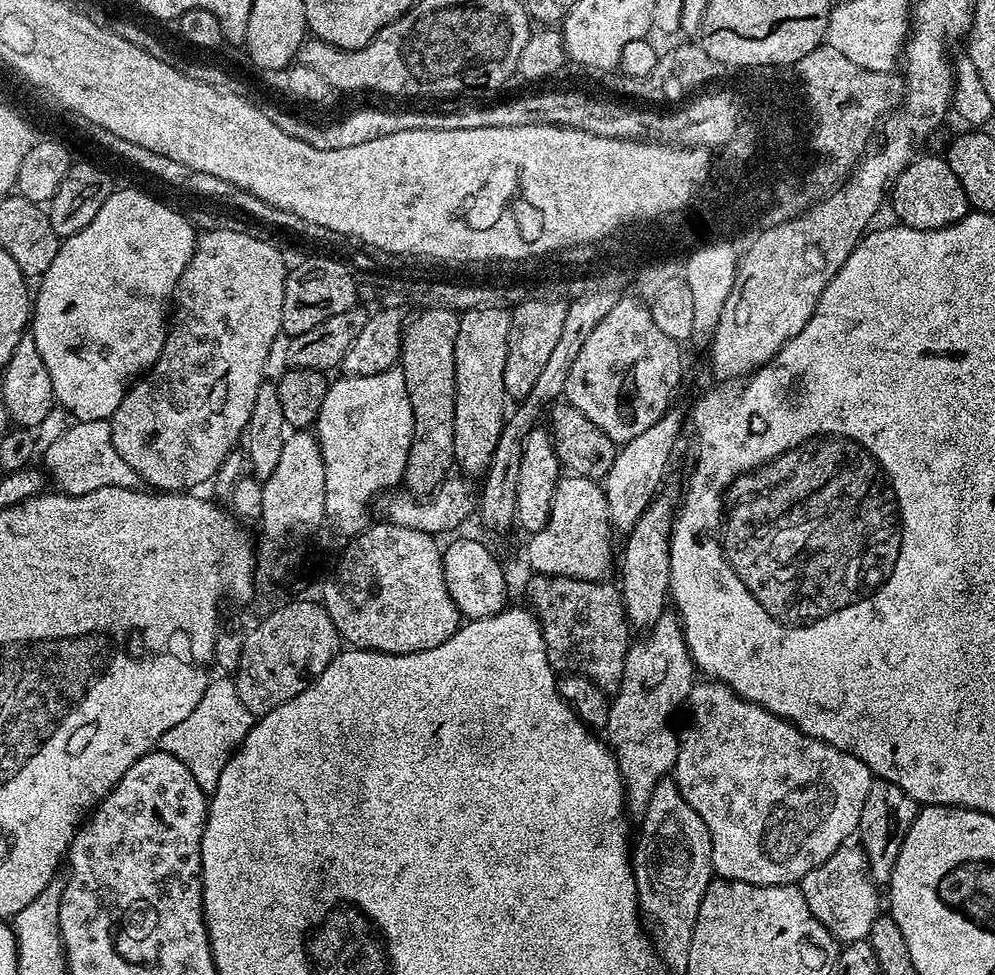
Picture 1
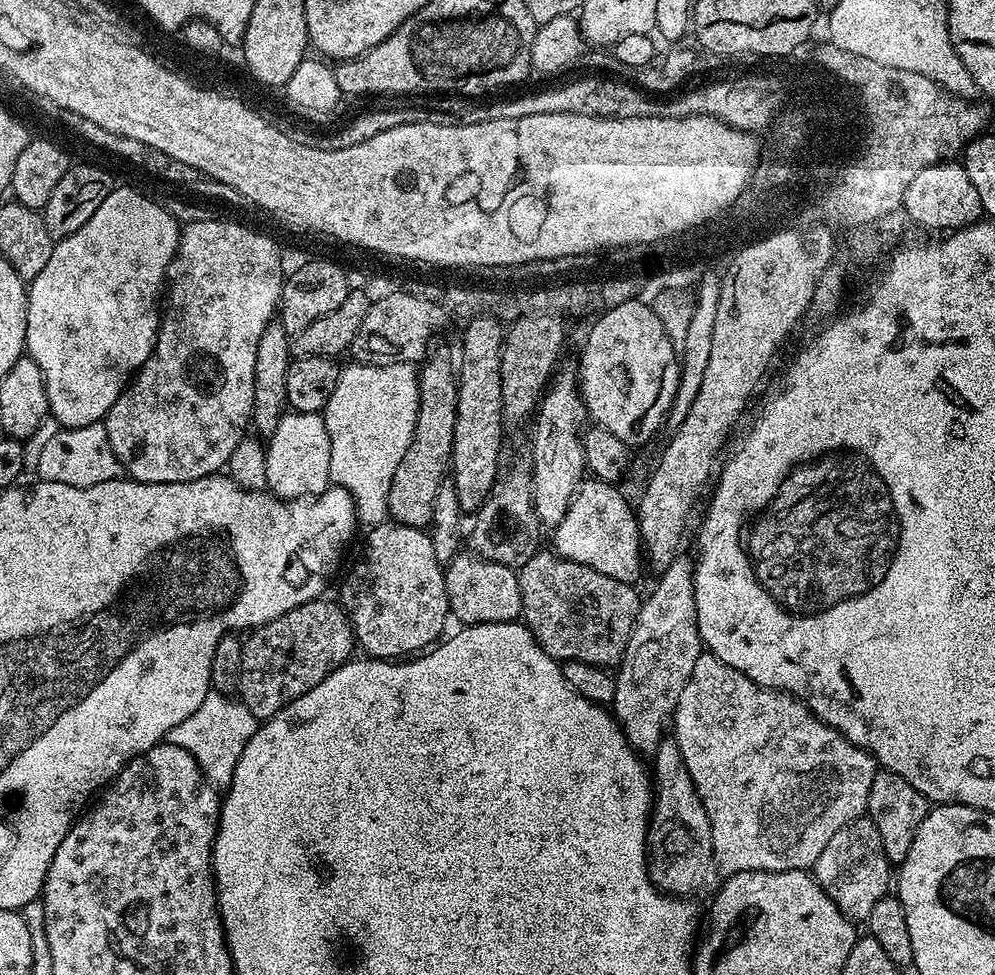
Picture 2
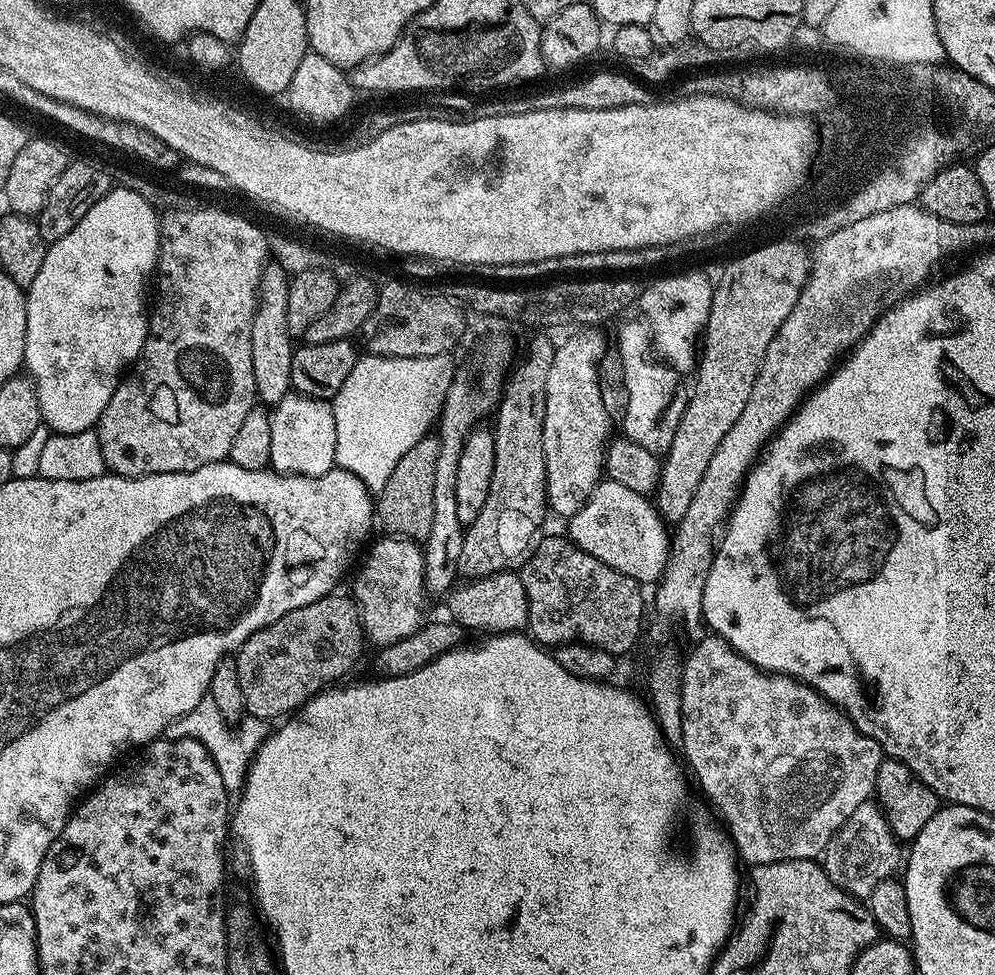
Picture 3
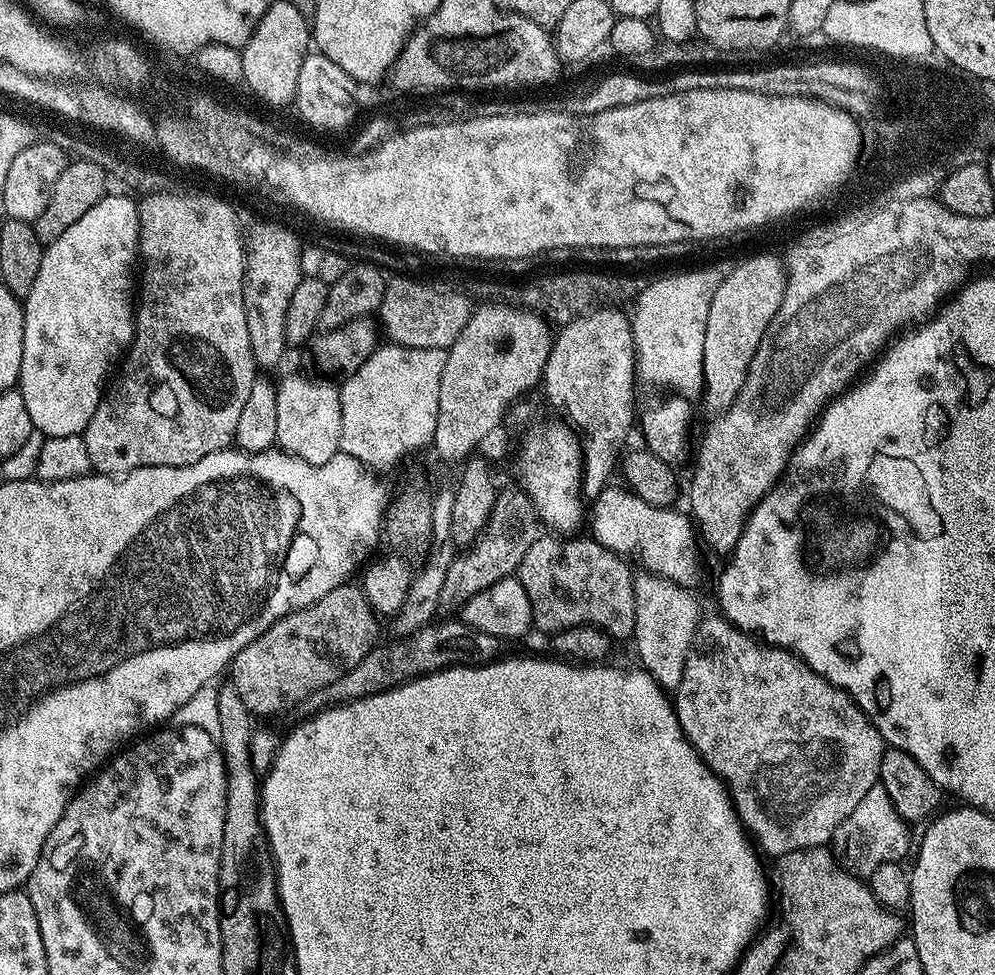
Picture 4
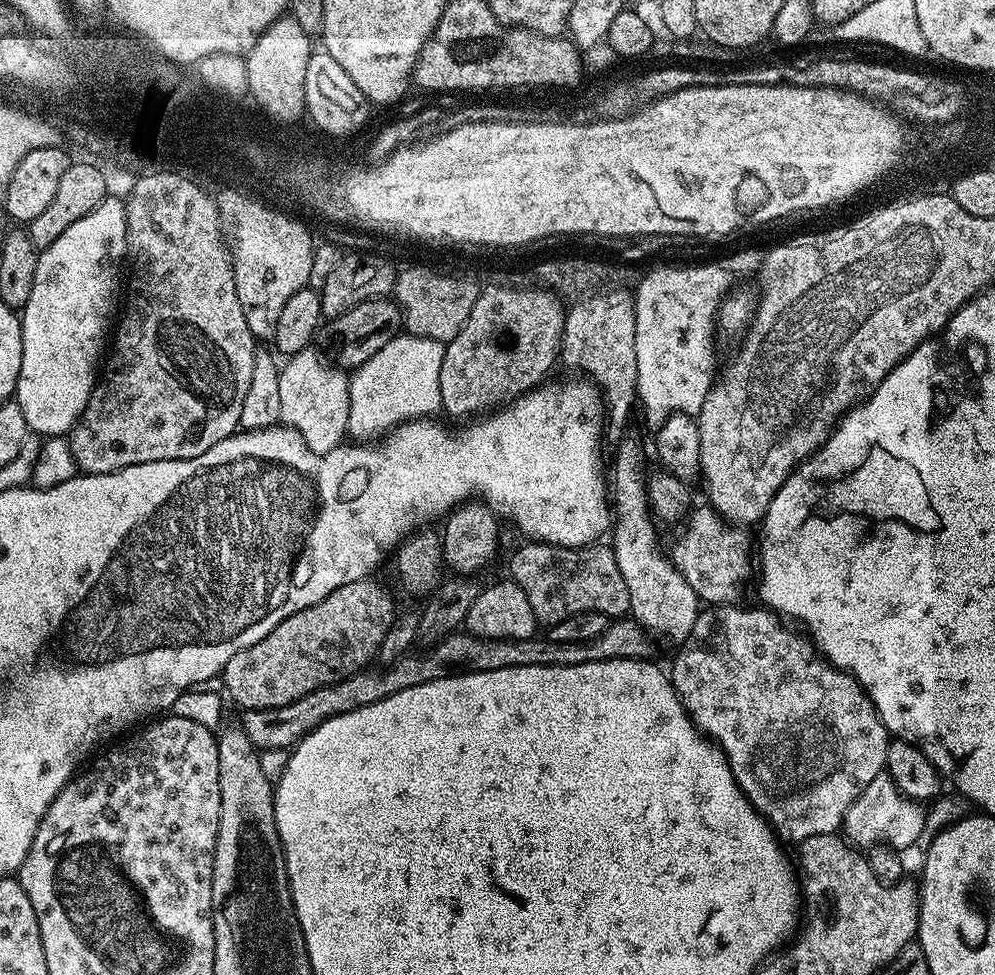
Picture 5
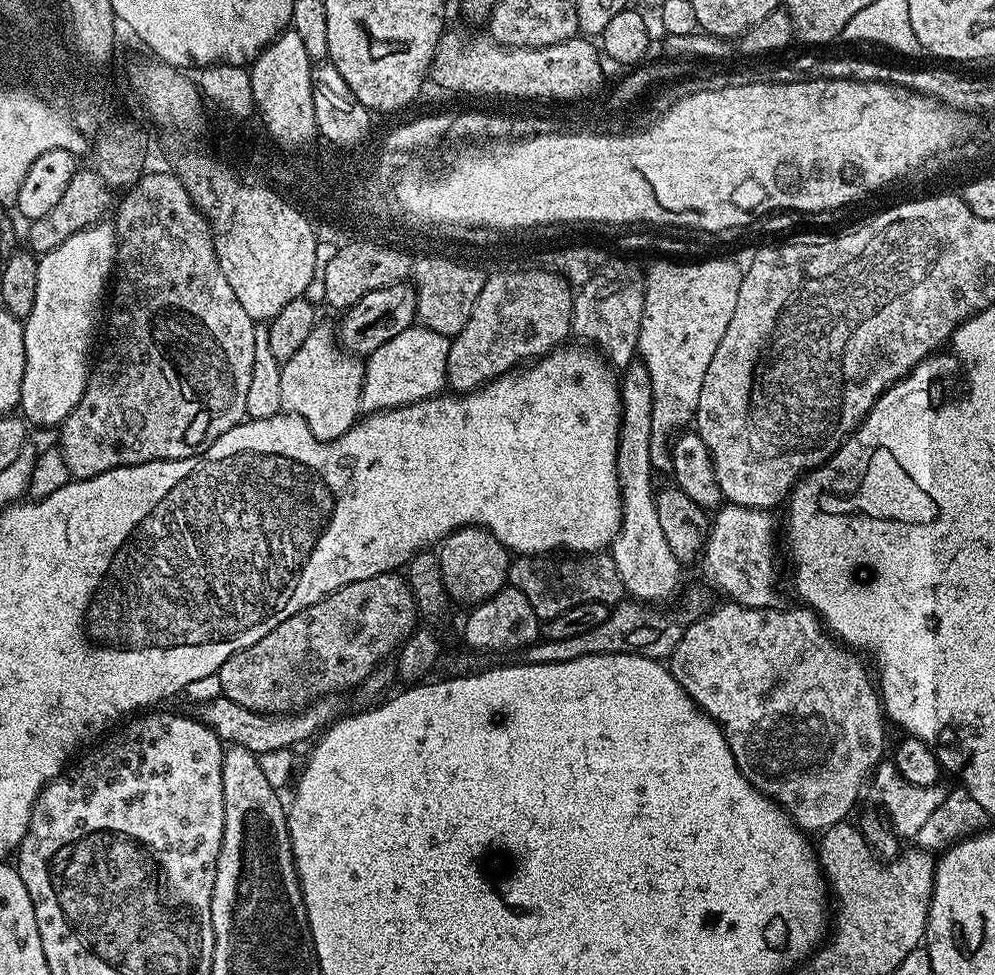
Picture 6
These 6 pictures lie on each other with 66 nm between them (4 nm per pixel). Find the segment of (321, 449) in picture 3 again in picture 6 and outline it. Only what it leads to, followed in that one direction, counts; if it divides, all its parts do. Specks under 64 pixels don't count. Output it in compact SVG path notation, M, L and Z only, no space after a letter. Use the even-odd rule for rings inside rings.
M320 322L294 357L281 365L282 410L302 417L320 441L332 441L355 426L362 412L360 395L363 385L364 364L355 355L344 352L333 327Z

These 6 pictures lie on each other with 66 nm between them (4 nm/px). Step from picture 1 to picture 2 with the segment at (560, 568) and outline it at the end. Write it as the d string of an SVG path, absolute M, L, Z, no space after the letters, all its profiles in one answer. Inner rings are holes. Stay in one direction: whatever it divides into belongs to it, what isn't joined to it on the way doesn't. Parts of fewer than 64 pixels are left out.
M585 479L572 499L570 510L560 524L555 525L551 547L557 556L578 562L582 566L590 566L598 570L598 574L606 574L610 578L618 578L618 582L635 585L640 576L640 560L642 564L642 545L640 543L640 522L637 513L628 505L628 500L619 492L616 484L607 484L604 480Z

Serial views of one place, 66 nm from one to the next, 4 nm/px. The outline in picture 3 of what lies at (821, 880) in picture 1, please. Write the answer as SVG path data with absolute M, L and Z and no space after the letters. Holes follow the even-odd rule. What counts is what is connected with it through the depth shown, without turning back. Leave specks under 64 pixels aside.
M869 802L858 806L844 825L830 838L822 853L822 867L832 883L848 895L867 898L878 882L889 879L901 867L901 845L890 830L879 804Z

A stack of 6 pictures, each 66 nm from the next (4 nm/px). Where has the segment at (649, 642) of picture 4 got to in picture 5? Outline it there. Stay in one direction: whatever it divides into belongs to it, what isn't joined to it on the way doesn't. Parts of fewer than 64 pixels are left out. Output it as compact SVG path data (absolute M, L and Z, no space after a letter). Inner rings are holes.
M630 436L623 437L617 443L617 450L614 456L614 472L612 474L611 471L611 479L612 476L614 478L614 482L612 481L612 504L614 507L614 523L612 526L612 535L614 534L614 542L612 541L612 549L615 554L615 561L618 562L618 568L622 573L622 578L625 579L626 588L630 593L631 606L629 608L629 613L631 617L636 620L638 624L647 631L654 631L658 634L662 634L664 636L668 636L670 639L674 640L676 644L681 644L688 639L690 634L690 630L693 629L694 622L697 621L699 613L702 608L702 602L697 594L697 592L693 589L692 586L688 582L686 582L685 576L680 572L679 568L673 566L671 559L667 556L667 553L664 553L660 550L660 542L658 540L658 534L656 532L657 523L651 513L651 508L648 502L648 491L647 491L647 472L646 470L646 454L644 452L644 448L641 442L636 438L630 438Z

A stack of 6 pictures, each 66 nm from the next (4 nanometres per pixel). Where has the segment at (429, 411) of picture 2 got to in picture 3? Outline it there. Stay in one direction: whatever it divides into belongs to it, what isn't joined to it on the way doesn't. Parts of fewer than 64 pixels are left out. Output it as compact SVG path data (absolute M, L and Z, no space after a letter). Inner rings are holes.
M439 435L423 436L394 466L394 474L390 474L390 482L378 494L374 504L374 516L390 536L403 536L405 540L423 542L430 534L430 526L434 519L434 470L438 467L440 453Z

